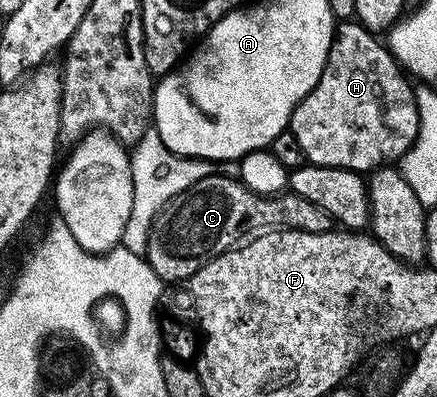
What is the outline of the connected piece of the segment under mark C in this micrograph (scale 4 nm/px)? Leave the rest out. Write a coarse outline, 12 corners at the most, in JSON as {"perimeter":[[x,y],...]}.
{"perimeter":[[213,173],[156,214],[146,258],[175,285],[249,233],[326,233],[291,193]]}

